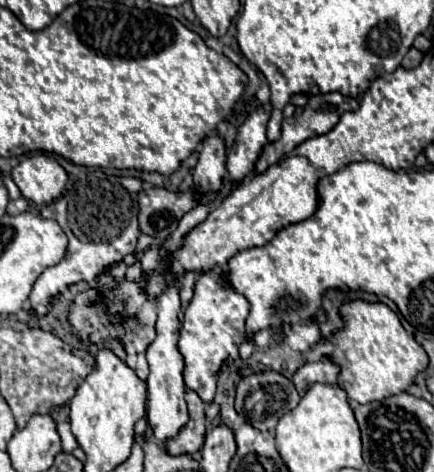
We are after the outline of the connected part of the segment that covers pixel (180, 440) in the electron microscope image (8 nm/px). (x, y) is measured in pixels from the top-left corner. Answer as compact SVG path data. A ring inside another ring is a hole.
M187 390L185 400L189 402L189 422L177 438L167 440L167 452L173 456L195 454L205 440L205 404L193 390Z

